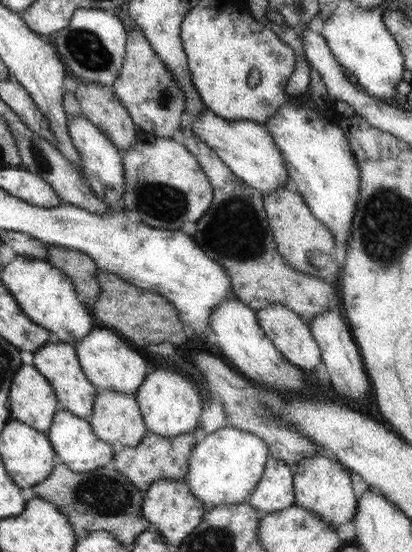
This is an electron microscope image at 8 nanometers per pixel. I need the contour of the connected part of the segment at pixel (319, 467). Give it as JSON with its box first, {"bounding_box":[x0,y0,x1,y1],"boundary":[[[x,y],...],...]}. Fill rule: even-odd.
{"bounding_box":[293,452,358,528],"boundary":[[[317,452],[313,456],[303,458],[299,464],[294,464],[293,468],[295,504],[315,512],[333,528],[339,528],[341,524],[352,521],[357,514],[358,500],[356,494],[352,492],[350,473],[337,459],[326,453]]]}

